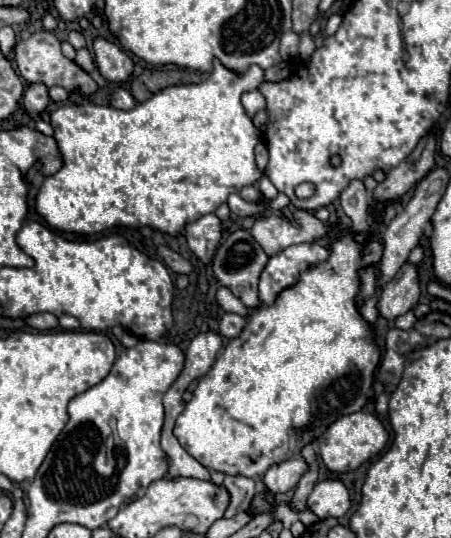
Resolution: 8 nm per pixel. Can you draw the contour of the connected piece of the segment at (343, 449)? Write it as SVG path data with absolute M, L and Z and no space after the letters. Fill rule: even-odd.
M354 412L354 414L348 414L346 418L340 418L338 422L334 422L334 426L330 426L330 430L318 440L318 446L320 446L320 456L322 456L324 464L328 466L328 470L350 472L350 470L356 470L358 466L362 466L366 460L378 456L384 450L386 442L388 442L388 432L374 414Z

